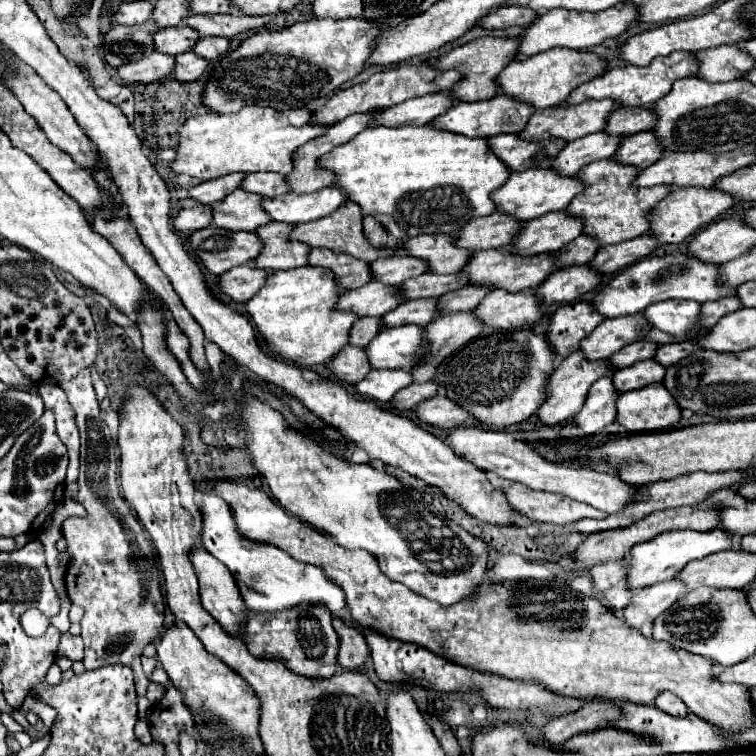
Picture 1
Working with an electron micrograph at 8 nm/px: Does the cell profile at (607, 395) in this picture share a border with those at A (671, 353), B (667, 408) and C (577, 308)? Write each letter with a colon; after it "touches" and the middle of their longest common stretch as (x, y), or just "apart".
A: apart
B: touches (616, 406)
C: apart

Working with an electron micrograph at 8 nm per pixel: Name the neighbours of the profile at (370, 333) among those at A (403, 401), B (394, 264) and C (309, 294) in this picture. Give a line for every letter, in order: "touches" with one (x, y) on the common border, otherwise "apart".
A: apart
B: apart
C: touches (351, 330)

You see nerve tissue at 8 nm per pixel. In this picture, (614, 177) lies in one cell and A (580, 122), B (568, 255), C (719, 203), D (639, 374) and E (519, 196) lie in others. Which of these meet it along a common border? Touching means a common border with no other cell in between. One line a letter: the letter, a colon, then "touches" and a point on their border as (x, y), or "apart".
A: apart
B: touches (594, 237)
C: touches (653, 210)
D: apart
E: touches (580, 193)

